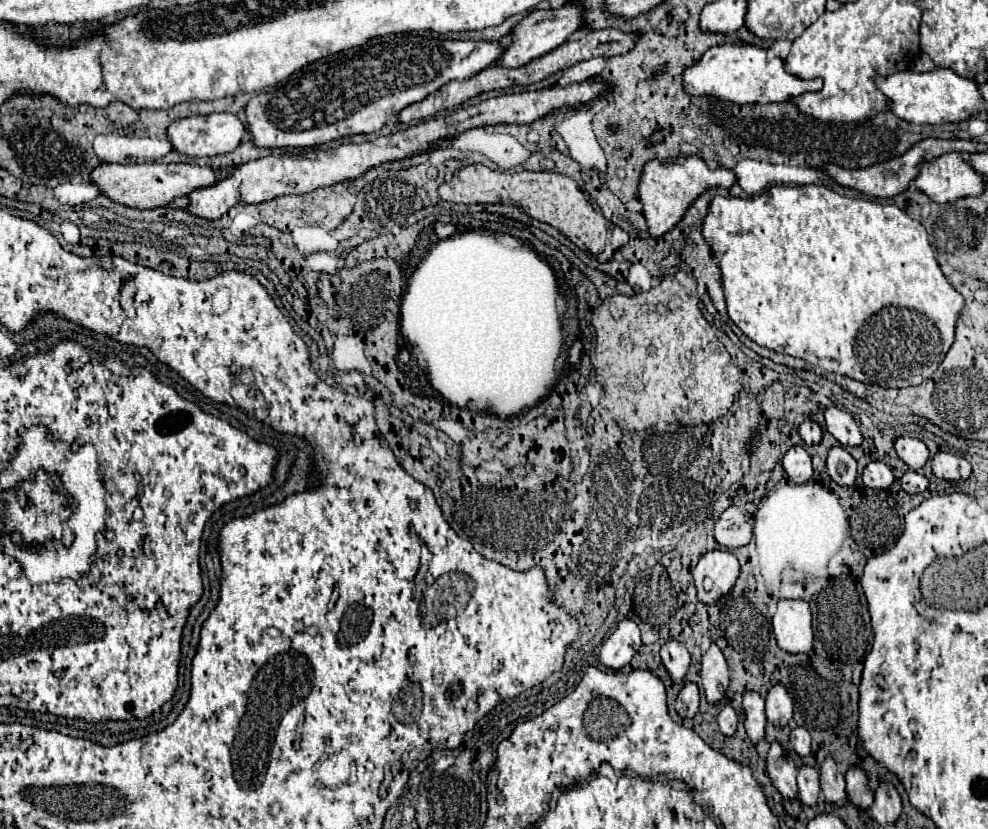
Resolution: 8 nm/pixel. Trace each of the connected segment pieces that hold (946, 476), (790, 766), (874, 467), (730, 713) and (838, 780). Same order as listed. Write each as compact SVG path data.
M935 454L933 456L933 474L939 480L949 480L949 482L959 482L967 480L971 476L971 464L955 454Z
M773 742L769 748L767 772L769 772L773 786L781 792L783 798L787 798L787 800L797 798L797 782L795 782L797 768L789 758L785 758L785 750L781 748L779 742Z
M869 462L863 470L863 482L869 488L877 488L877 490L889 490L893 484L895 476L893 472L887 468L887 464L883 462Z
M723 706L719 716L717 716L717 724L719 724L719 728L721 728L721 732L725 736L733 736L735 730L737 730L737 714L735 714L735 710L731 706Z
M827 758L821 766L821 790L831 804L845 806L845 802L847 802L845 776L833 758Z

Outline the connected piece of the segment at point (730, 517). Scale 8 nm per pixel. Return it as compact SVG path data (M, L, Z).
M735 506L727 508L715 524L715 540L725 548L739 548L749 544L753 524Z

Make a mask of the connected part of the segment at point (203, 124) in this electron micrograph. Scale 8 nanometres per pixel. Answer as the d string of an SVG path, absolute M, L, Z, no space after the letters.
M205 114L205 116L187 116L187 118L177 118L169 122L167 126L167 138L173 146L175 152L185 154L185 156L217 156L217 154L227 154L237 148L241 142L245 130L245 122L241 122L235 114Z

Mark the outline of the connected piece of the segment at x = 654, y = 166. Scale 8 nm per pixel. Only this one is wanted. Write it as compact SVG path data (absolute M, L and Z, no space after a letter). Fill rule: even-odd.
M677 158L673 162L653 160L645 164L641 184L639 184L639 202L643 204L643 216L649 224L649 234L653 238L669 232L689 210L689 206L709 188L731 188L735 184L735 174L725 168L711 170L701 158Z

